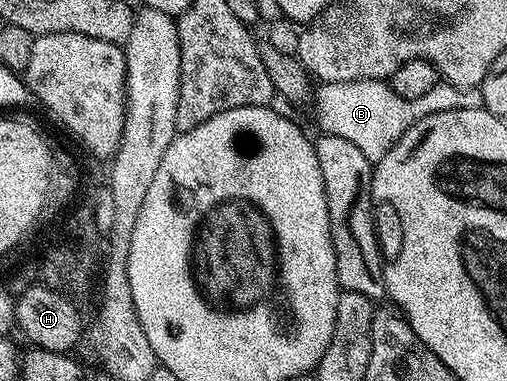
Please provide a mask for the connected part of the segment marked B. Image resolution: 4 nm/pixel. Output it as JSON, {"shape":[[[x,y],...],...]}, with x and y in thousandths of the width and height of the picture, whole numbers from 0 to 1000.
{"shape":[[[694,210],[692,215],[633,215],[621,231],[625,325],[643,357],[684,362],[732,425],[753,420],[777,378],[819,320],[860,294],[882,289],[937,289],[955,283],[947,228],[899,231],[866,215],[834,257],[787,257],[759,210]]]}

